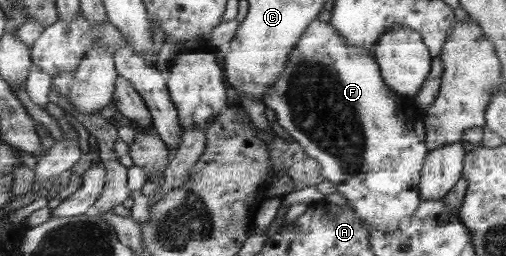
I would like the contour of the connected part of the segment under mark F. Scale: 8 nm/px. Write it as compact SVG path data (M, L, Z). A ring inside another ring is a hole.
M316 19L309 29L302 35L299 45L291 52L286 70L282 73L278 83L266 91L263 102L266 107L271 108L276 114L276 120L280 126L290 134L291 138L298 141L304 150L316 158L322 164L322 174L334 184L337 184L337 190L346 197L349 205L361 215L361 219L371 230L384 230L394 232L403 227L410 221L420 208L421 202L421 174L426 164L426 157L431 151L427 145L427 130L425 125L426 115L416 107L413 100L394 92L392 88L386 85L385 79L381 73L381 66L377 59L372 55L372 51L357 46L349 46L345 38L337 31L336 27L329 21Z

